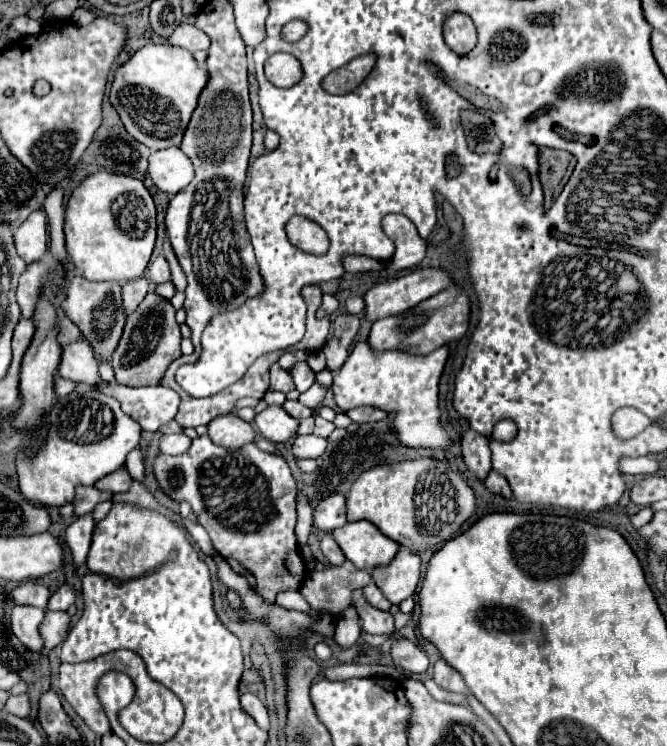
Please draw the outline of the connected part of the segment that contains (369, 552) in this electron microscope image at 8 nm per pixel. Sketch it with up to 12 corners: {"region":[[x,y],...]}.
{"region":[[367,520],[333,530],[345,558],[363,570],[399,550]]}

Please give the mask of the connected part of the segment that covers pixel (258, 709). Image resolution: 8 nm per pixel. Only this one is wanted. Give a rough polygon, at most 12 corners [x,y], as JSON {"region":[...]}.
{"region":[[242,694],[243,710],[261,729],[269,730],[267,708],[256,695]]}

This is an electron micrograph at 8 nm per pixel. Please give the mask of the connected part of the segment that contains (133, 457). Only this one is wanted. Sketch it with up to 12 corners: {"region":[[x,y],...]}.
{"region":[[141,448],[127,456],[127,472],[141,484]]}

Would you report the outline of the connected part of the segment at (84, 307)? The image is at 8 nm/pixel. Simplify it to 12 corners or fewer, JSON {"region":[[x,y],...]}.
{"region":[[75,276],[63,310],[95,356],[113,354],[125,326],[121,286]]}

